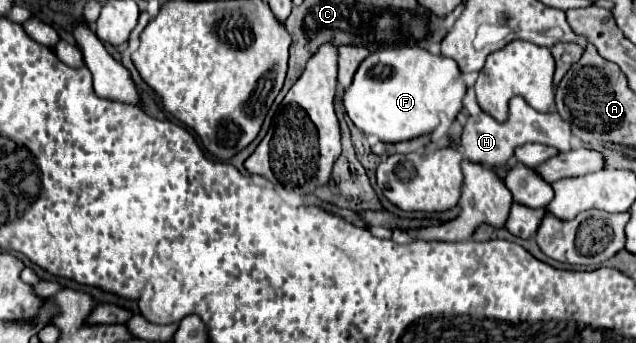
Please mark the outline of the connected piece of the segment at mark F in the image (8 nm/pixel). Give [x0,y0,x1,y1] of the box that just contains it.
[343,47,467,143]

